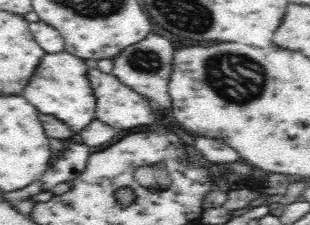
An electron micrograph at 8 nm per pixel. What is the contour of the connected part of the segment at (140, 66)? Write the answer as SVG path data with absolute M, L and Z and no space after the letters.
M149 33L141 41L129 45L117 53L111 75L115 76L119 83L131 88L148 101L157 103L157 107L168 107L167 87L163 83L167 81L167 75L171 73L171 53L173 53L173 45L169 39Z

